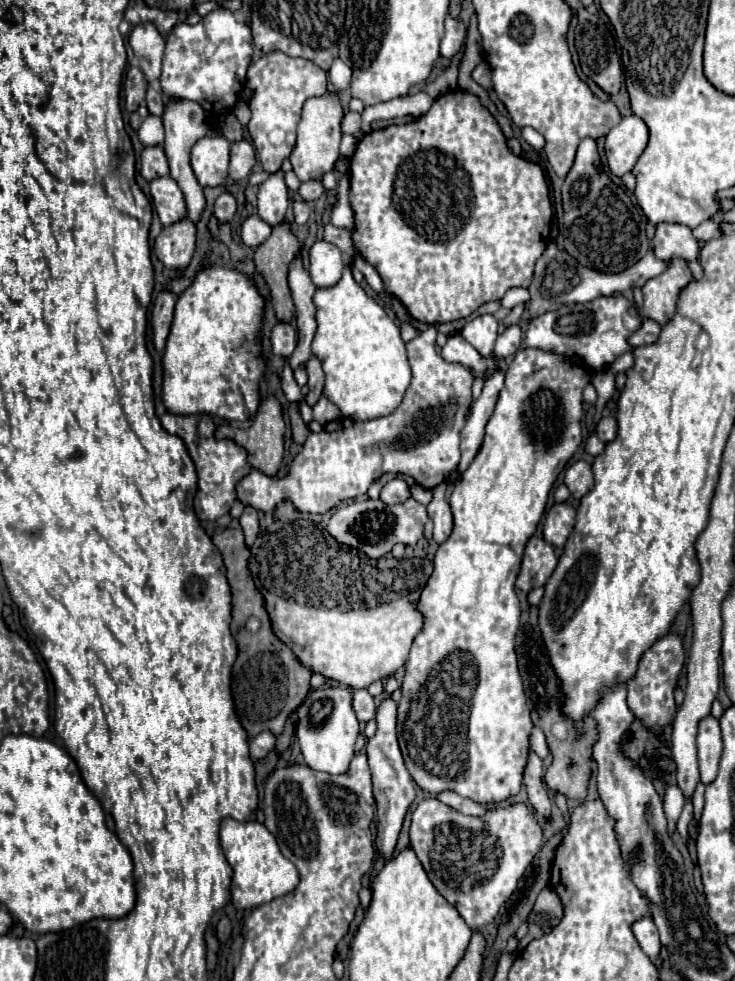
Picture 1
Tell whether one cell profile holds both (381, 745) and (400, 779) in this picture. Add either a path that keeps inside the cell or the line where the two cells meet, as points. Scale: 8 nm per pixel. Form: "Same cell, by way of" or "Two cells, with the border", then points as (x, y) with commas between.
Same cell, by way of (402, 770)

